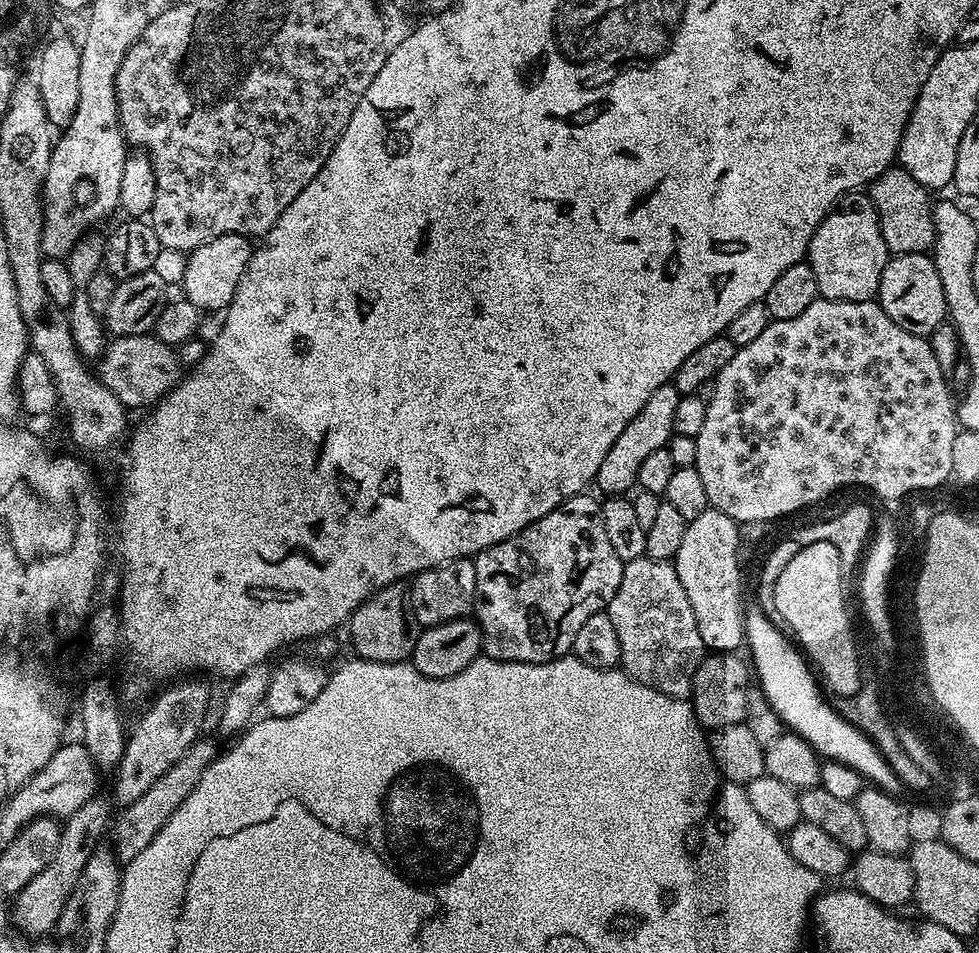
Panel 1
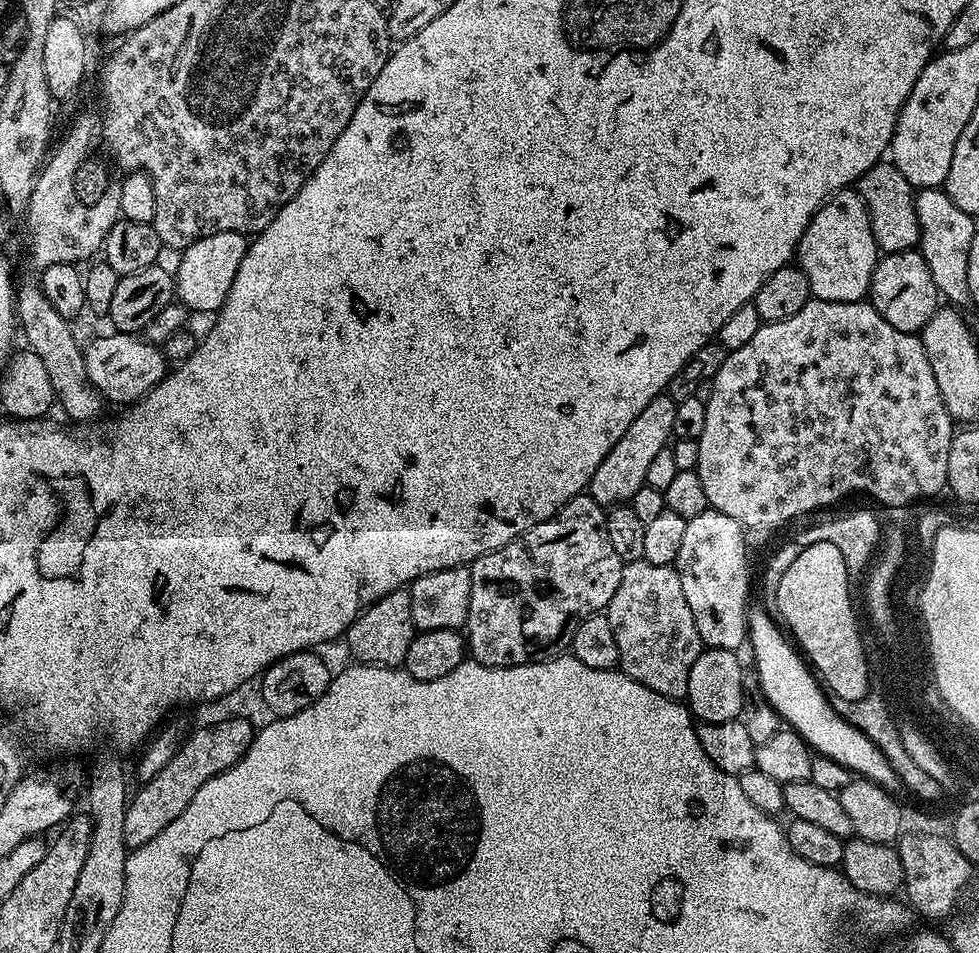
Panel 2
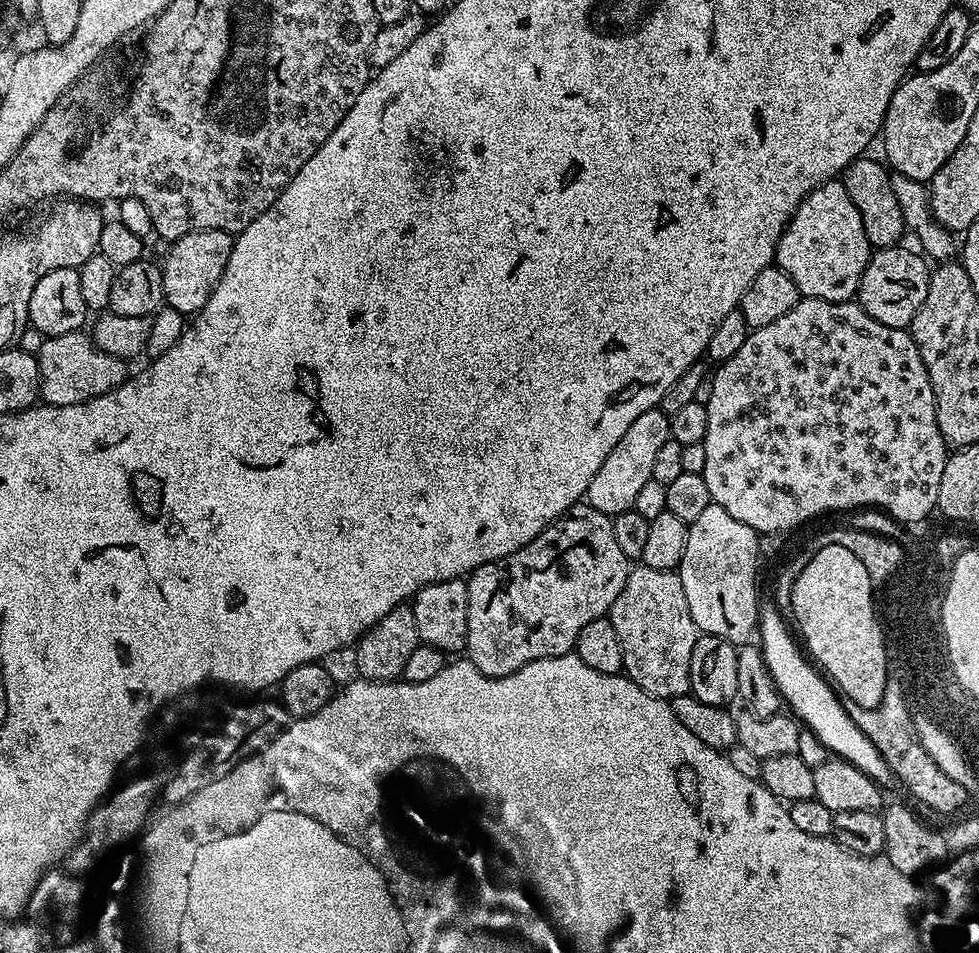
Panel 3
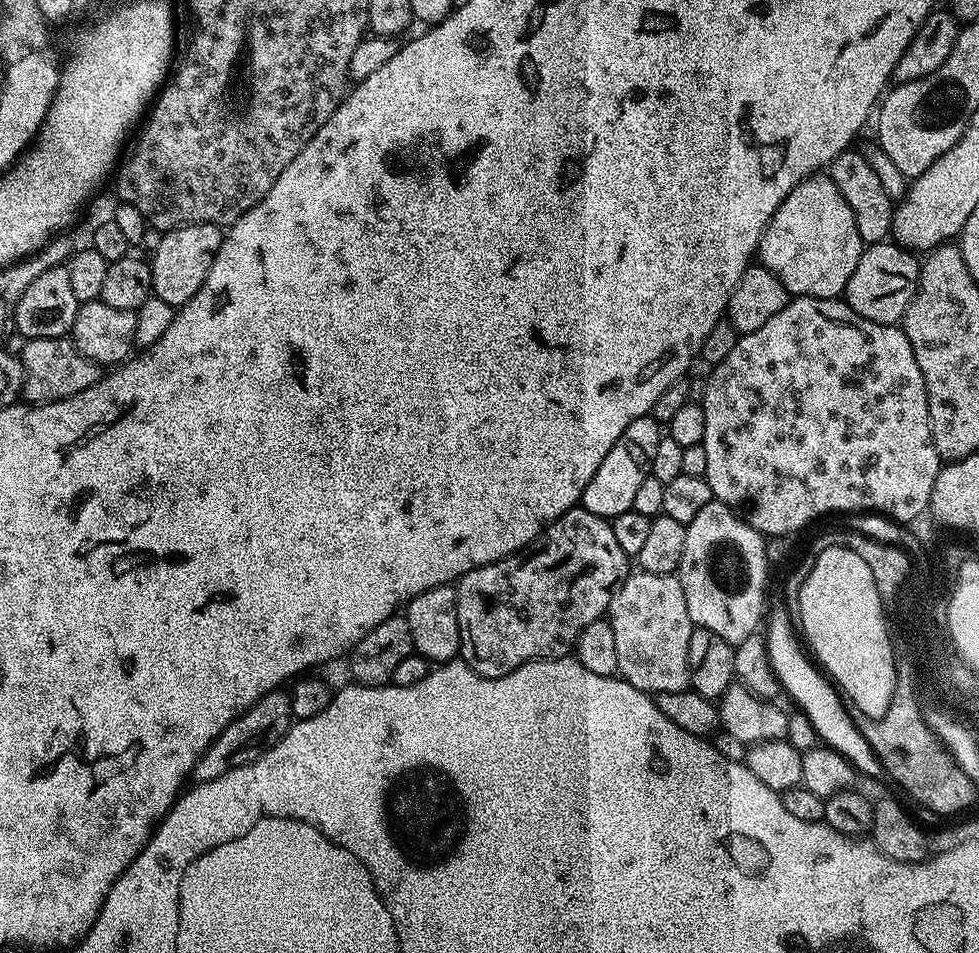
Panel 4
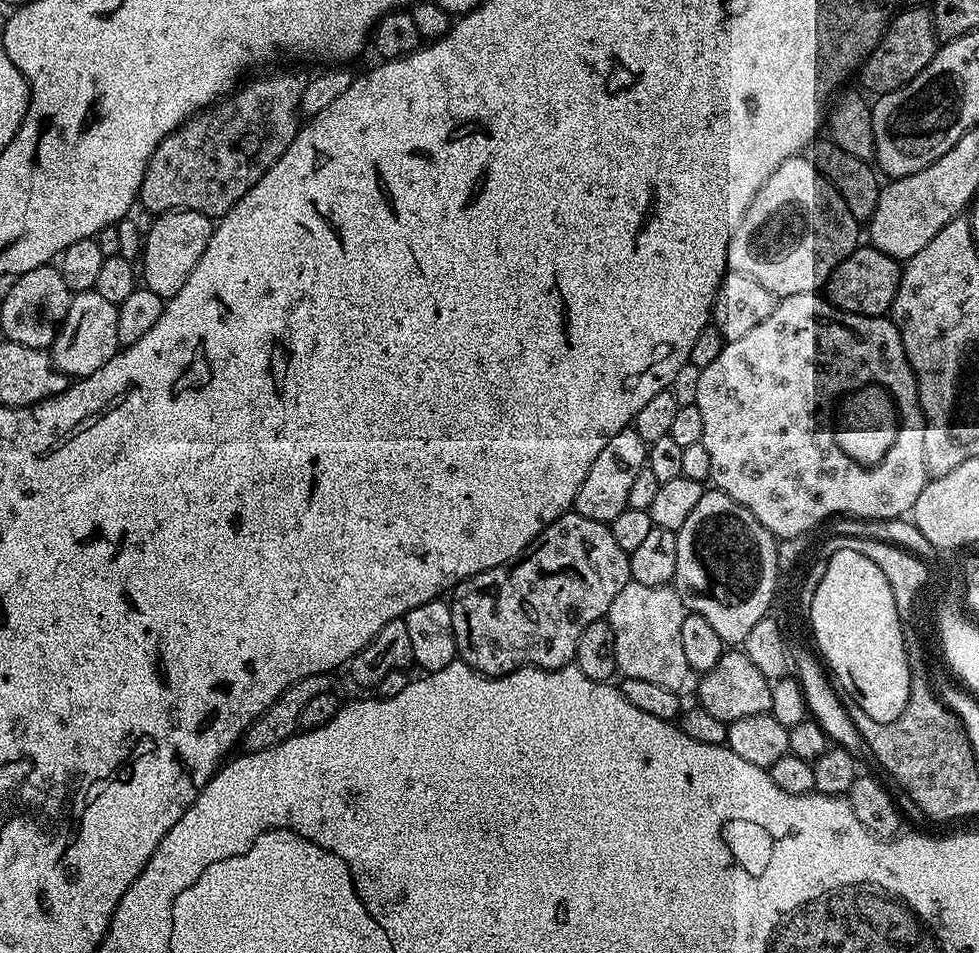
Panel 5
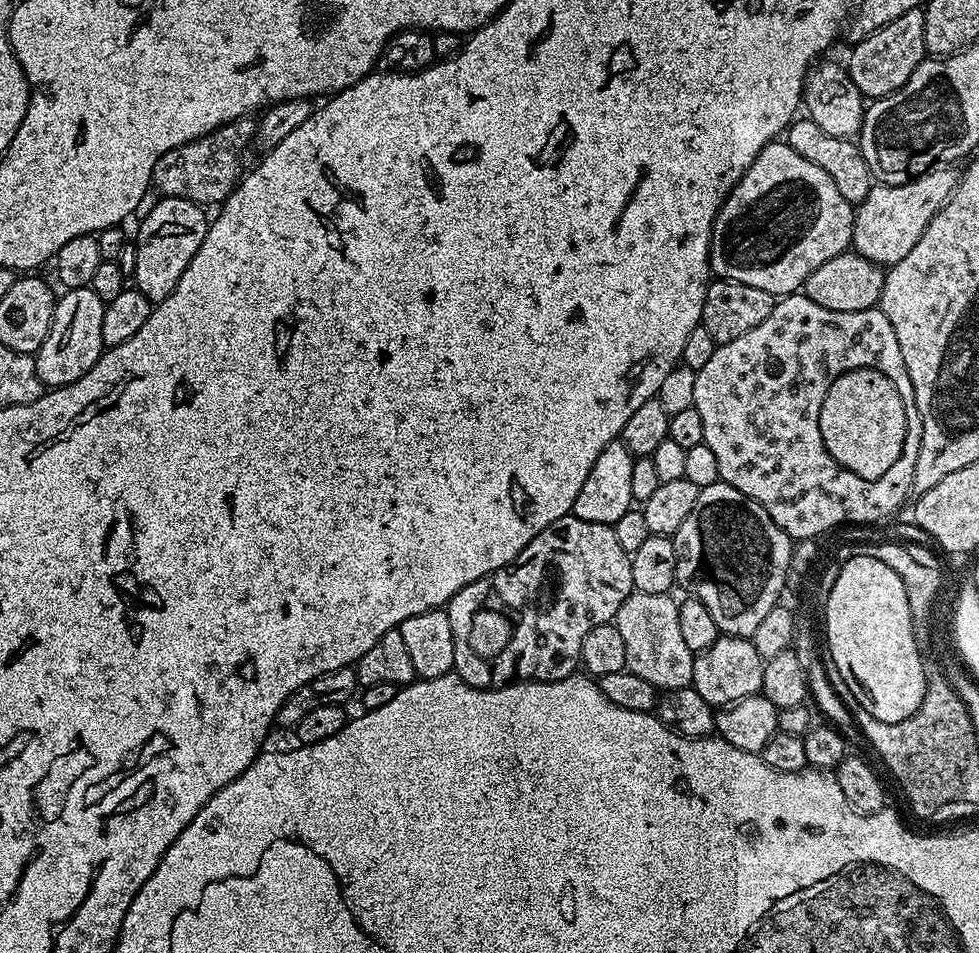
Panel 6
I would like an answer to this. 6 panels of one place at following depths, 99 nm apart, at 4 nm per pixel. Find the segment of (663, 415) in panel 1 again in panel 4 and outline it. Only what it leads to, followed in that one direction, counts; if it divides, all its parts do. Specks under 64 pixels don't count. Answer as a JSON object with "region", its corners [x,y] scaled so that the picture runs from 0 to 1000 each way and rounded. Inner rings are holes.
{"region":[[[665,435],[644,443],[644,447],[635,451],[635,460],[626,468],[623,476],[615,481],[615,489],[611,489],[607,502],[603,502],[603,510],[599,510],[599,514],[592,519],[596,533],[603,535],[603,539],[611,539],[618,544],[646,536],[652,510],[656,510],[660,498],[659,488],[668,476],[668,468],[672,468],[675,456],[676,446],[667,441]]]}

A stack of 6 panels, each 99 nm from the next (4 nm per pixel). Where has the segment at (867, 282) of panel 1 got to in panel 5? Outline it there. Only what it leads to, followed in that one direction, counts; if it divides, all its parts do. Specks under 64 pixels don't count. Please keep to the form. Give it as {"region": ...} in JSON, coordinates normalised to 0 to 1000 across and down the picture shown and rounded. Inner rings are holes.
{"region":[[[820,163],[809,164],[774,199],[770,212],[762,220],[758,233],[752,238],[752,243],[746,250],[744,259],[744,280],[749,285],[766,288],[766,292],[778,296],[782,304],[787,304],[795,313],[823,308],[824,306],[837,307],[850,293],[850,286],[865,269],[876,258],[874,252],[880,248],[880,239],[868,225],[864,212],[852,199],[850,192],[838,182],[828,167],[821,168]],[[801,227],[801,239],[776,239],[783,231],[797,231]]]}

